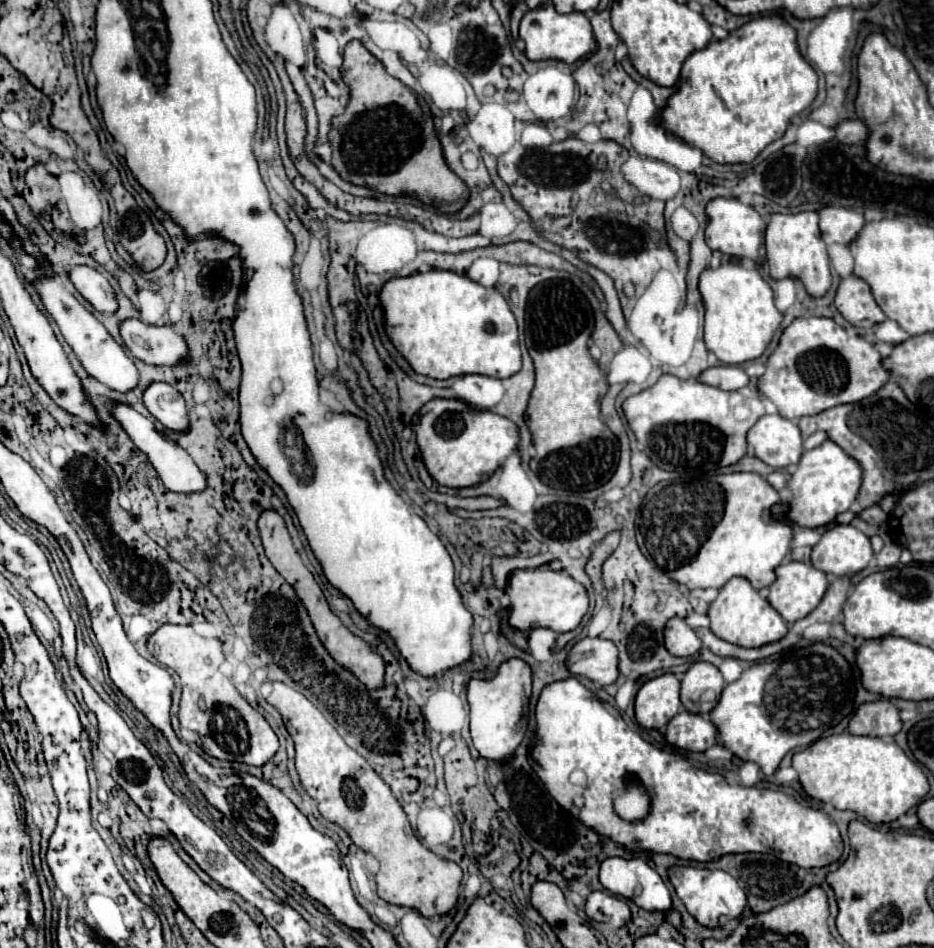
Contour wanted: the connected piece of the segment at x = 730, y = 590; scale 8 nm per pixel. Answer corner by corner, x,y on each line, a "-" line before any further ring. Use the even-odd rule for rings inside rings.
739,576
731,578
719,590
719,596
709,606
707,616
711,620
713,634
717,634
719,638
723,638
731,644
743,646
743,648
757,648
757,646
775,642
787,634
787,624
781,618
781,614
767,602
767,598
763,598
751,586
751,582
747,582
747,578
739,578

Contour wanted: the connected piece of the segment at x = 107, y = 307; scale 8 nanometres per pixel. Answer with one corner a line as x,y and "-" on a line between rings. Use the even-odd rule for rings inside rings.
75,266
71,268
71,282
79,290
79,294
101,314
113,314
119,304
115,298
115,290
111,288
109,280
89,266

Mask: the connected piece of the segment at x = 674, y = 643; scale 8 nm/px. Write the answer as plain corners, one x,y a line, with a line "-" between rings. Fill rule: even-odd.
671,618
665,626
665,646
673,656
693,656
703,648
703,642
683,618

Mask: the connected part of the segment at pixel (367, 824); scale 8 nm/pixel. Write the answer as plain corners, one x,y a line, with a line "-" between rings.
273,682
273,692
267,702
279,710
293,738
297,752
295,768
301,786
317,800
323,818
339,824
361,850
371,852
379,860
381,870
375,876
379,896
389,904
415,908
425,918
449,912
459,894
459,864
439,858
421,844
391,788
363,756
345,744
315,704
283,682

